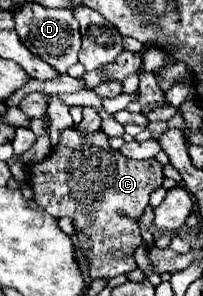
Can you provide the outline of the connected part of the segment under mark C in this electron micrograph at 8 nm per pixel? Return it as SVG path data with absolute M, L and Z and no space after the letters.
M77 126L61 130L61 138L57 146L53 146L51 154L45 160L29 166L29 186L33 190L33 200L37 206L55 218L69 216L75 220L77 238L81 240L81 248L87 260L91 262L91 278L113 278L137 268L133 254L143 244L137 218L147 208L151 192L157 190L161 182L163 166L157 160L131 160L127 156L121 156L121 152L109 146L107 134L101 128L95 132L85 132Z

